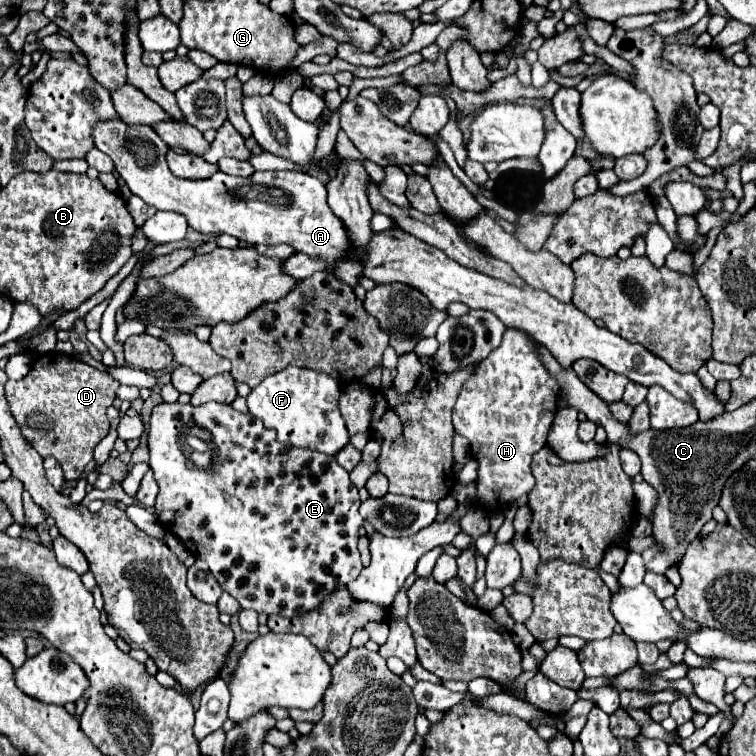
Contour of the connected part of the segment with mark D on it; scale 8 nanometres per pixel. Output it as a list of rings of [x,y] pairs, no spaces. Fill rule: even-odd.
[[[54,350],[40,354],[22,380],[8,380],[5,396],[16,424],[32,448],[42,458],[54,456],[60,462],[66,480],[76,480],[92,460],[96,444],[110,430],[106,408],[114,402],[118,388],[120,382],[108,372],[100,372],[82,360],[74,360],[72,356]]]

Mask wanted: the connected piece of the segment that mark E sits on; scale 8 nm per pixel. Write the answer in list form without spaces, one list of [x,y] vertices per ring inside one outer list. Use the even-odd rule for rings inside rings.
[[[180,402],[156,404],[150,416],[148,448],[150,468],[160,486],[154,506],[160,524],[180,538],[190,554],[208,564],[222,590],[234,596],[242,608],[292,618],[314,610],[336,586],[360,576],[358,530],[364,518],[358,512],[358,488],[352,486],[348,472],[332,456],[280,444],[276,434],[258,418],[216,402],[198,408]],[[198,430],[208,432],[218,448],[210,470],[200,470],[190,460],[186,436],[198,434]]]

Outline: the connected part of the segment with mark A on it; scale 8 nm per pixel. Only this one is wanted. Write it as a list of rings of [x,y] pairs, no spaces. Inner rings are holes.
[[[122,120],[116,122],[102,122],[94,130],[94,142],[96,148],[108,154],[114,160],[116,170],[126,180],[132,194],[140,196],[148,206],[154,206],[156,210],[170,210],[184,214],[188,220],[188,226],[202,234],[230,234],[238,240],[244,240],[252,246],[256,244],[288,244],[296,252],[304,252],[310,258],[322,260],[328,264],[328,270],[334,270],[338,262],[342,262],[348,254],[356,250],[348,228],[340,218],[330,210],[328,206],[328,192],[326,186],[304,174],[304,172],[280,172],[280,170],[268,170],[268,172],[254,172],[252,176],[230,176],[224,172],[216,172],[212,178],[206,180],[180,180],[172,176],[172,172],[166,161],[169,150],[168,144],[150,128],[150,126],[132,126]]]

